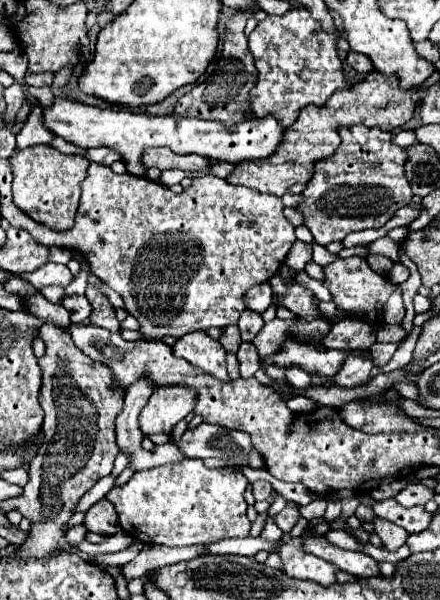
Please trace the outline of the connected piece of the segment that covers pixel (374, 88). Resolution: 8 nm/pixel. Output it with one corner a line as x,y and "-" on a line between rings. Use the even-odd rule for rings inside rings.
372,71
366,75
366,79
358,85
352,85
346,91
336,91
330,97
330,103
326,107
306,107
300,111
298,121
284,131
282,143
268,159
258,161
242,161
236,165
236,169
228,175
228,183
232,185
244,185
250,189
258,189
262,193
270,193
276,197
282,197
286,191
300,193
306,183
310,181
314,173
314,163
318,159
324,159
332,155
338,145
338,127
340,125
378,125
384,131
394,131
396,127
408,123
414,115
414,103
412,95
416,91
402,91
394,79
386,79
382,73

